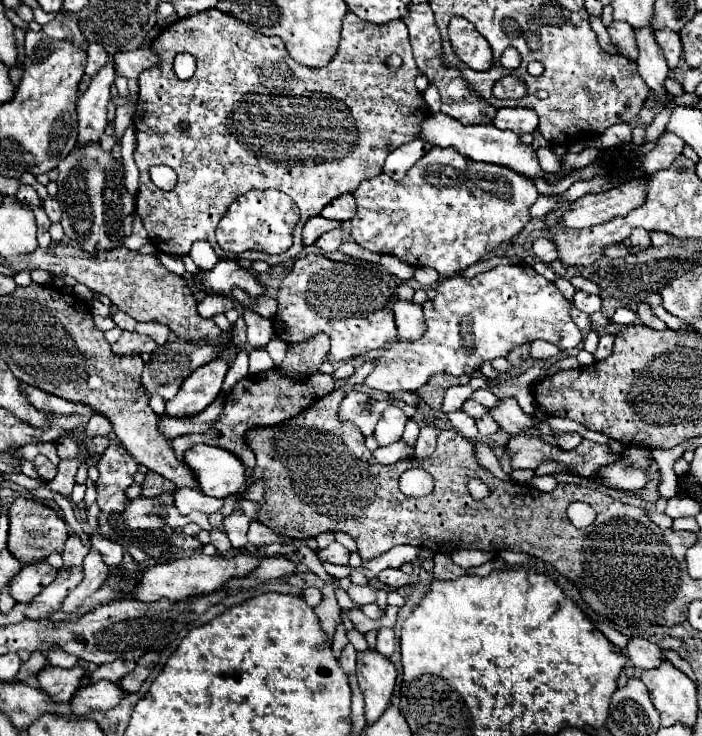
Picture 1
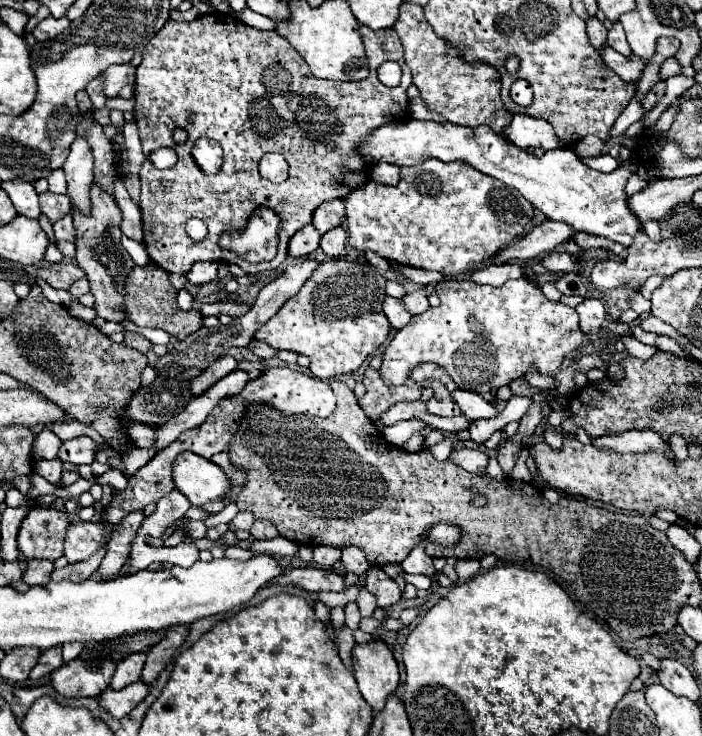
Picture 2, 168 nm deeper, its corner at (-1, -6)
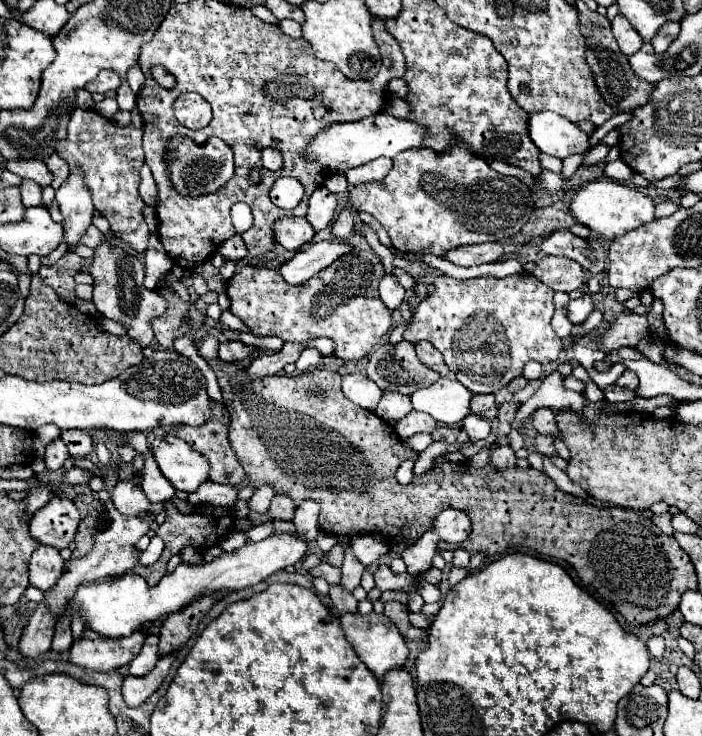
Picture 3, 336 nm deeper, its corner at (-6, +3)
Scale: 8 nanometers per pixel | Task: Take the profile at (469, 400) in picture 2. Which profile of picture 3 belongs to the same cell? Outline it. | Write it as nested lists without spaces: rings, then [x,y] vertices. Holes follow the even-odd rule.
[[[439,377],[437,383],[421,387],[411,395],[413,409],[429,413],[439,423],[461,423],[471,413],[471,393],[459,381]]]

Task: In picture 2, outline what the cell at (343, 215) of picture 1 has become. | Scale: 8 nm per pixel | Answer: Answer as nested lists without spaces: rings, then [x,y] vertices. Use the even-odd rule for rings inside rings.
[[[342,200],[322,202],[312,214],[312,226],[320,234],[326,234],[334,226],[340,226],[342,220],[344,220],[344,202]]]

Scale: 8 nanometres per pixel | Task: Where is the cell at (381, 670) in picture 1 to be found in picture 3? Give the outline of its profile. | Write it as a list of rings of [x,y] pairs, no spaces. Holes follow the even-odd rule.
[[[345,613],[341,615],[341,627],[345,631],[347,641],[353,645],[357,657],[367,665],[367,669],[377,677],[383,679],[383,675],[395,667],[403,667],[409,655],[409,649],[399,633],[399,629],[385,617],[377,613],[359,615],[359,613]]]

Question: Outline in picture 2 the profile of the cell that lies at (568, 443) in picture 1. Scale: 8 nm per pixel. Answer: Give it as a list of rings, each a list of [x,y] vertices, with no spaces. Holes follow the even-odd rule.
[[[546,426],[544,428],[544,440],[546,440],[546,444],[550,446],[550,448],[554,448],[554,450],[558,450],[560,446],[562,446],[562,432],[558,430],[558,428],[554,428],[554,426]]]

